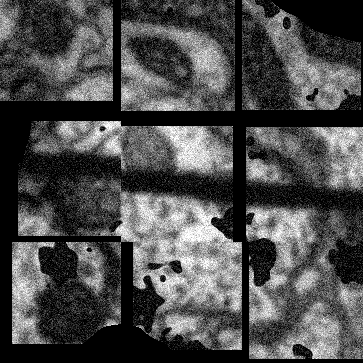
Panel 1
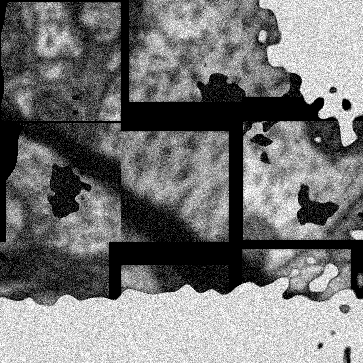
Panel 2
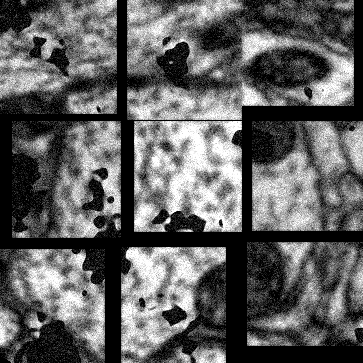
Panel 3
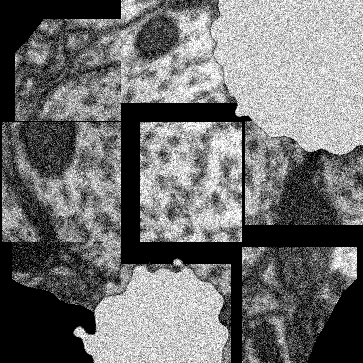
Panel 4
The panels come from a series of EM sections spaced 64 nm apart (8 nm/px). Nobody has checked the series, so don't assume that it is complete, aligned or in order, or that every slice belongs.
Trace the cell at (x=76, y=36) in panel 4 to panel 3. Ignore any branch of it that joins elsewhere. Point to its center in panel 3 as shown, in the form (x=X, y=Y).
(x=350, y=188)

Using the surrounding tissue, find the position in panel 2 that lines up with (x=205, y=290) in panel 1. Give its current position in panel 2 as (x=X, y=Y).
(x=213, y=7)

